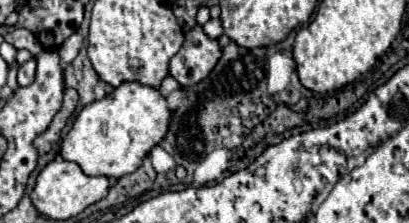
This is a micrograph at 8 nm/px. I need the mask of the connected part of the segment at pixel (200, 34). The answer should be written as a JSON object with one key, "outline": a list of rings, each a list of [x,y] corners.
{"outline":[[[197,24],[185,34],[181,50],[171,58],[169,74],[183,86],[195,86],[215,68],[221,58],[221,46],[217,40],[209,38]]]}

